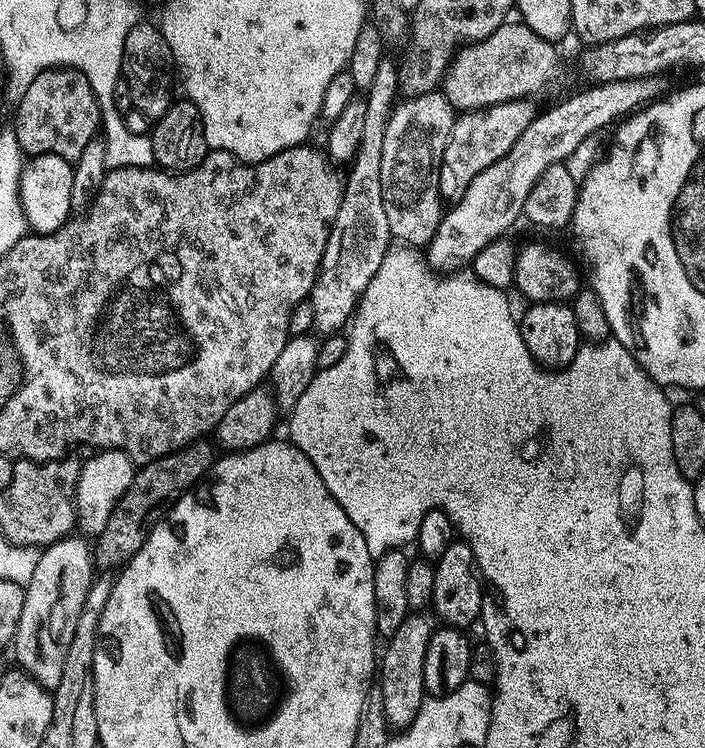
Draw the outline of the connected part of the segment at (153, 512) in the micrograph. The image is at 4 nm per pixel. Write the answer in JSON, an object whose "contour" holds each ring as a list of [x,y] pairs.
{"contour":[[[204,438],[198,439],[193,444],[135,469],[130,490],[126,490],[126,494],[118,498],[114,514],[110,514],[102,534],[94,540],[94,564],[99,571],[100,568],[104,571],[101,573],[112,574],[128,564],[130,558],[134,558],[134,554],[142,550],[142,542],[146,542],[152,527],[167,516],[178,498],[186,495],[207,476],[214,463],[213,445],[208,445],[208,442]]]}

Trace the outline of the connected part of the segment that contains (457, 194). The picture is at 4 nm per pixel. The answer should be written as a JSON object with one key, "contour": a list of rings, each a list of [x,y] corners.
{"contour":[[[528,98],[511,100],[457,115],[440,167],[440,195],[445,201],[460,200],[462,194],[466,194],[466,186],[470,186],[470,182],[474,182],[474,178],[478,178],[486,166],[494,166],[494,162],[505,156],[510,146],[522,138],[526,126],[530,126],[538,114],[538,108],[531,103],[533,101]]]}

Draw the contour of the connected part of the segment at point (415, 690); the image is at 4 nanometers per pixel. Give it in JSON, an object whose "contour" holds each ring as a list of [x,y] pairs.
{"contour":[[[410,614],[402,622],[402,626],[398,626],[398,630],[394,630],[392,636],[387,637],[385,646],[382,648],[382,655],[378,660],[378,691],[382,694],[382,706],[386,710],[386,718],[388,719],[389,729],[403,730],[410,726],[410,722],[414,722],[414,718],[418,714],[418,710],[422,706],[422,702],[426,699],[424,690],[424,671],[426,670],[426,646],[430,646],[430,638],[434,631],[433,617],[428,614]]]}

